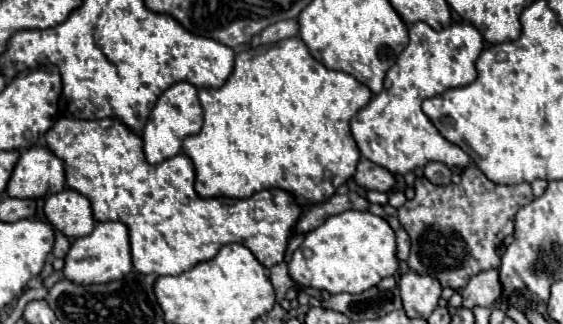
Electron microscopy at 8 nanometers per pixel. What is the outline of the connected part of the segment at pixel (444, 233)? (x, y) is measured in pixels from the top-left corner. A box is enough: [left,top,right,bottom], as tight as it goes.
[397,164,533,288]

